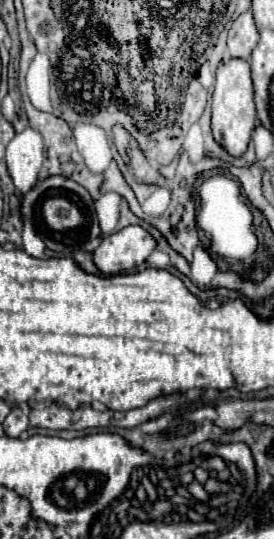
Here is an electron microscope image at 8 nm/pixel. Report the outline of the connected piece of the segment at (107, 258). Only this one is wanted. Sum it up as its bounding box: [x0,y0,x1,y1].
[92,225,156,275]

